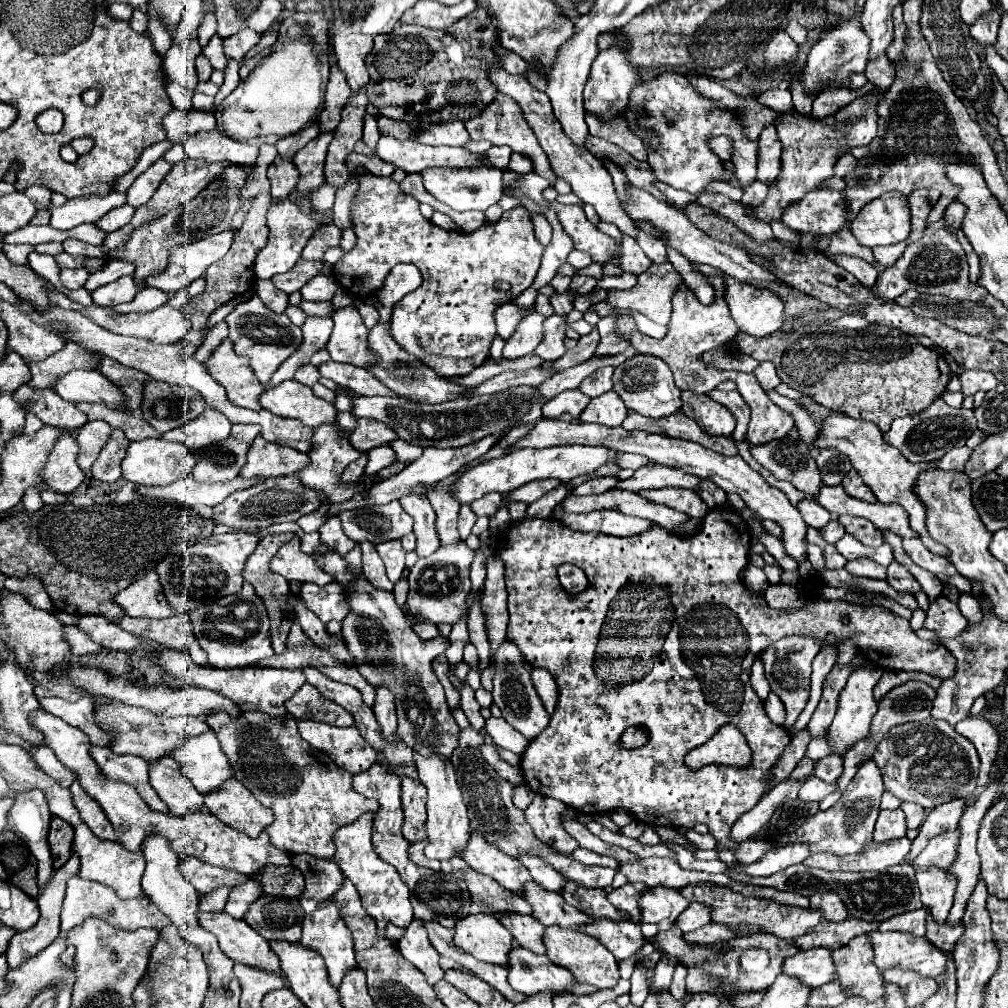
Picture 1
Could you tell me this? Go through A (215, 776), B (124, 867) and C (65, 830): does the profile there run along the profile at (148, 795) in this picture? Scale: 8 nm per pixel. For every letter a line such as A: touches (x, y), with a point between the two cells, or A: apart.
A: apart
B: apart
C: apart

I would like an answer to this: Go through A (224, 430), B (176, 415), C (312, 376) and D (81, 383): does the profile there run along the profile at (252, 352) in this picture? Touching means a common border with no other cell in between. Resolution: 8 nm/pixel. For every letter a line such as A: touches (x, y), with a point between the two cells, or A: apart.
A: apart
B: apart
C: apart
D: apart

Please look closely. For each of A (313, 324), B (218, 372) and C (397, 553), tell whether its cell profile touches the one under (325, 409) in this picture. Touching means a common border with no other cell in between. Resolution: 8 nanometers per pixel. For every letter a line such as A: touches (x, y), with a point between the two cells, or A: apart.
A: touches (280, 383)
B: touches (259, 398)
C: apart

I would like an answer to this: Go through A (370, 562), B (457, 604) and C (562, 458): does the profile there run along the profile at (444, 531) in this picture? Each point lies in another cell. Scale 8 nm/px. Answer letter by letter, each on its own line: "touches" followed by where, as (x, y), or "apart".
A: apart
B: touches (450, 544)
C: touches (451, 494)

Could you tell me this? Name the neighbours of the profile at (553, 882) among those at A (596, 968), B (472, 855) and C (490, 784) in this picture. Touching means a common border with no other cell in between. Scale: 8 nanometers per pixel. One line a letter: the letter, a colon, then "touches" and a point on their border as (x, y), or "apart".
A: apart
B: touches (527, 869)
C: touches (545, 863)

